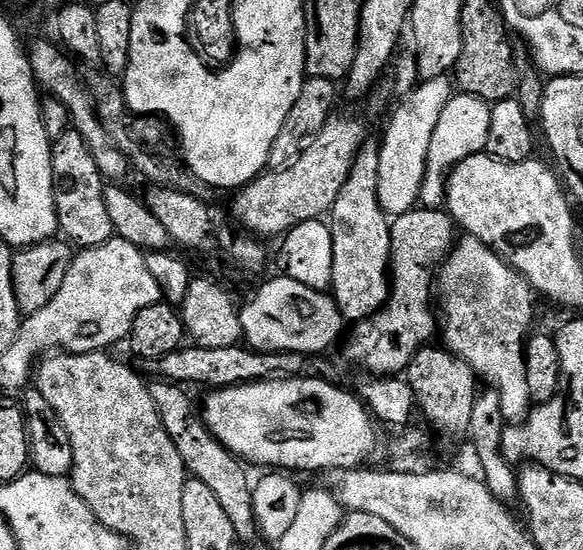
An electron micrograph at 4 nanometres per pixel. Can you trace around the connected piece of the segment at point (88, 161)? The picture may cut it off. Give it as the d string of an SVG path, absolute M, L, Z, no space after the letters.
M70 128L58 139L53 140L51 145L53 195L60 233L70 243L81 248L107 244L107 240L115 237L105 199L107 179L99 172L99 164L95 164L95 156L91 156L91 148L87 148L87 140L83 140L83 136L79 136L77 130Z

